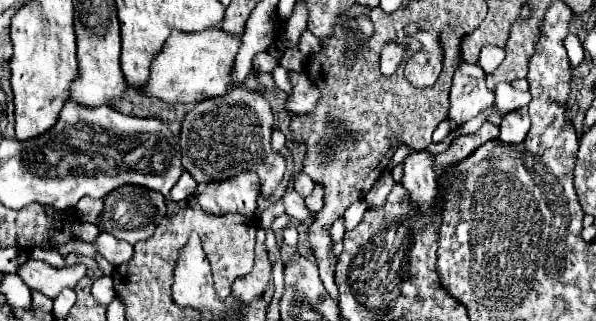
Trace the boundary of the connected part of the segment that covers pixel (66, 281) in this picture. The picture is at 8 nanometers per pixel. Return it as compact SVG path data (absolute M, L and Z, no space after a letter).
M30 260L20 268L20 278L30 290L38 290L48 298L56 298L62 288L74 288L76 282L86 276L84 264L74 264L66 268L52 268L46 262Z

